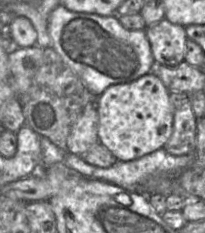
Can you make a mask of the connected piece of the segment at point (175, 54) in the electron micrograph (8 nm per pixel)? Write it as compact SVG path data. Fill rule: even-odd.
M167 19L148 26L145 29L156 65L174 67L185 60L185 27L172 24Z

